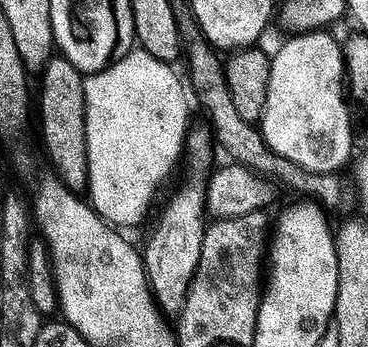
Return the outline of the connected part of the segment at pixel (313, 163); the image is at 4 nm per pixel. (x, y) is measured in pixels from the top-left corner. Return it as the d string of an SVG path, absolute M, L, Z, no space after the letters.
M331 33L296 34L271 60L272 77L269 83L268 103L265 105L261 122L263 139L268 149L280 160L288 159L296 163L296 168L315 171L317 174L335 175L337 166L348 166L347 138L351 135L351 107L345 99L339 103L339 91L331 87L331 83L323 83L323 71L319 71L319 63L323 63L323 55L319 51L335 51L336 36Z

